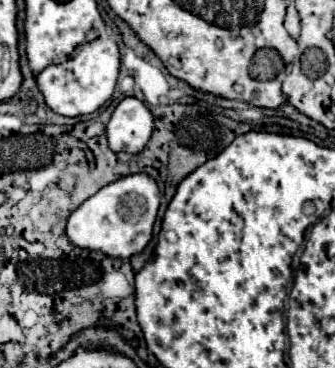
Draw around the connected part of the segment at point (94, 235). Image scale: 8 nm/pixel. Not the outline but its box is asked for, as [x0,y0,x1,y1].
[67,173,159,257]

